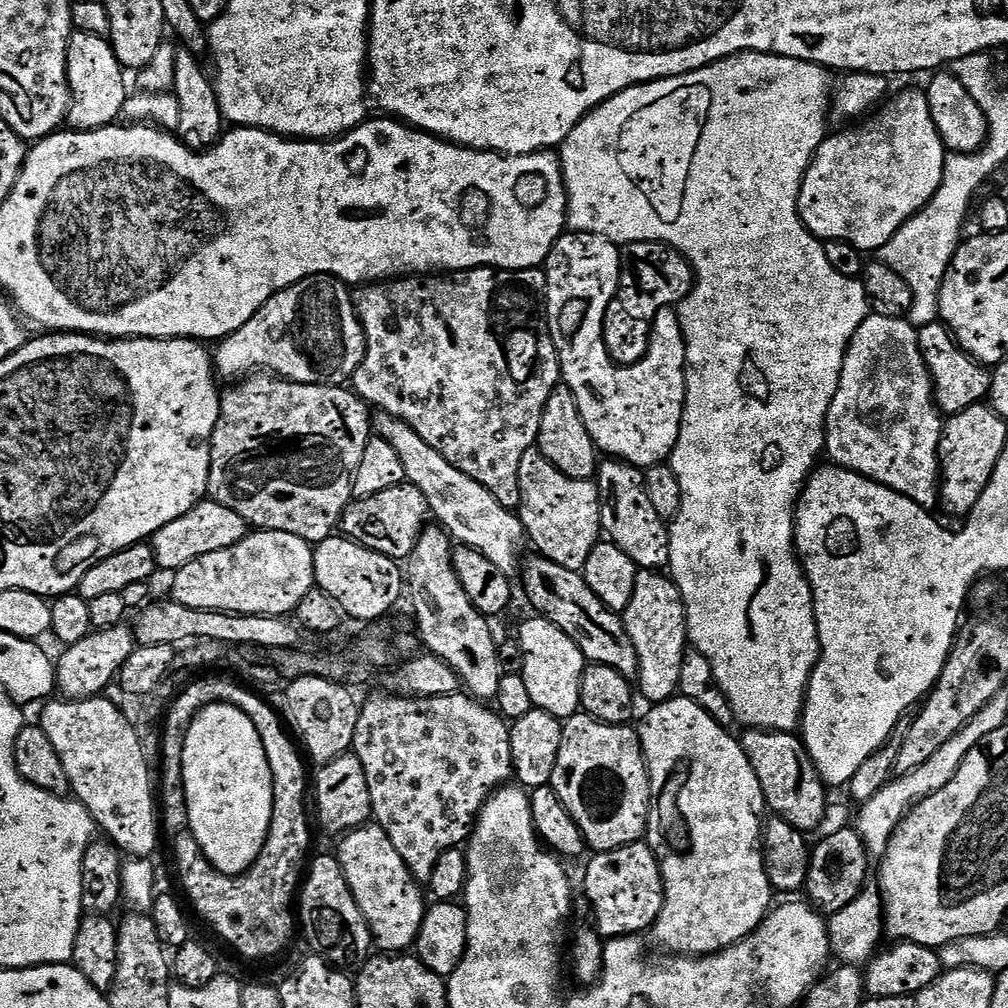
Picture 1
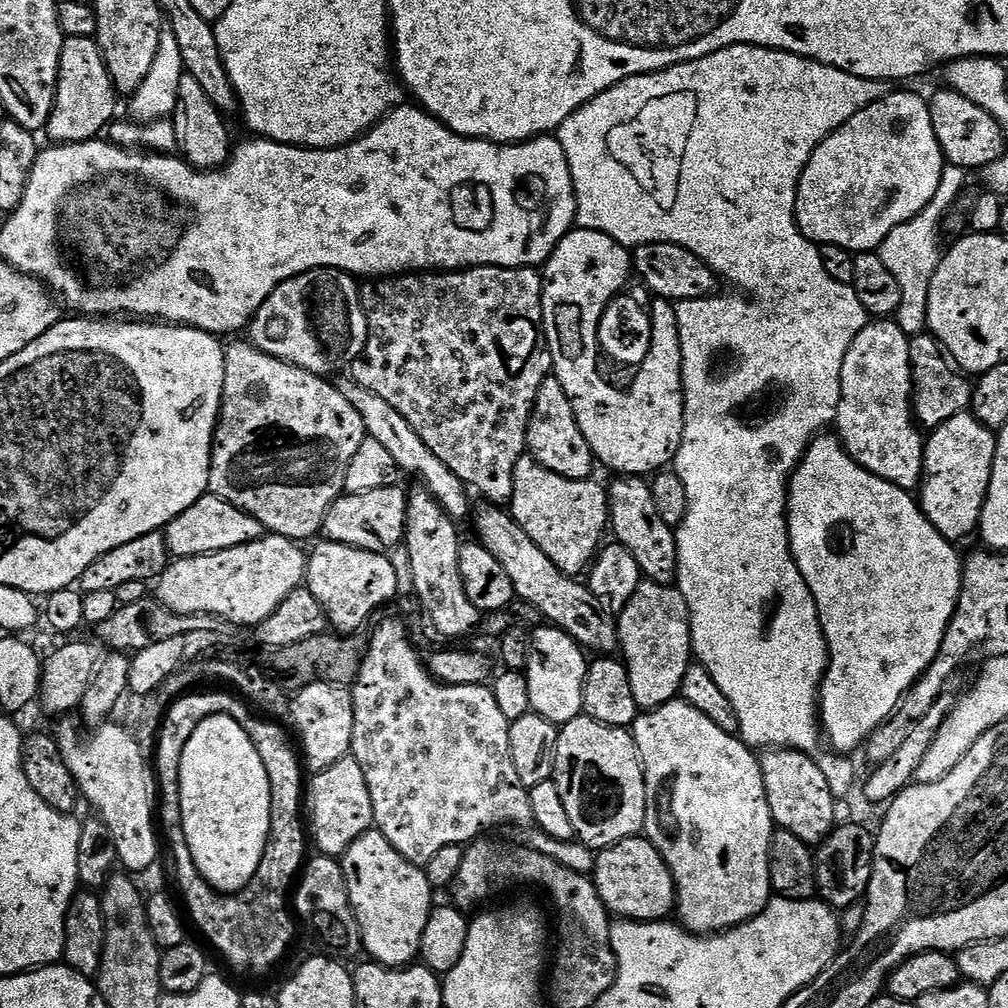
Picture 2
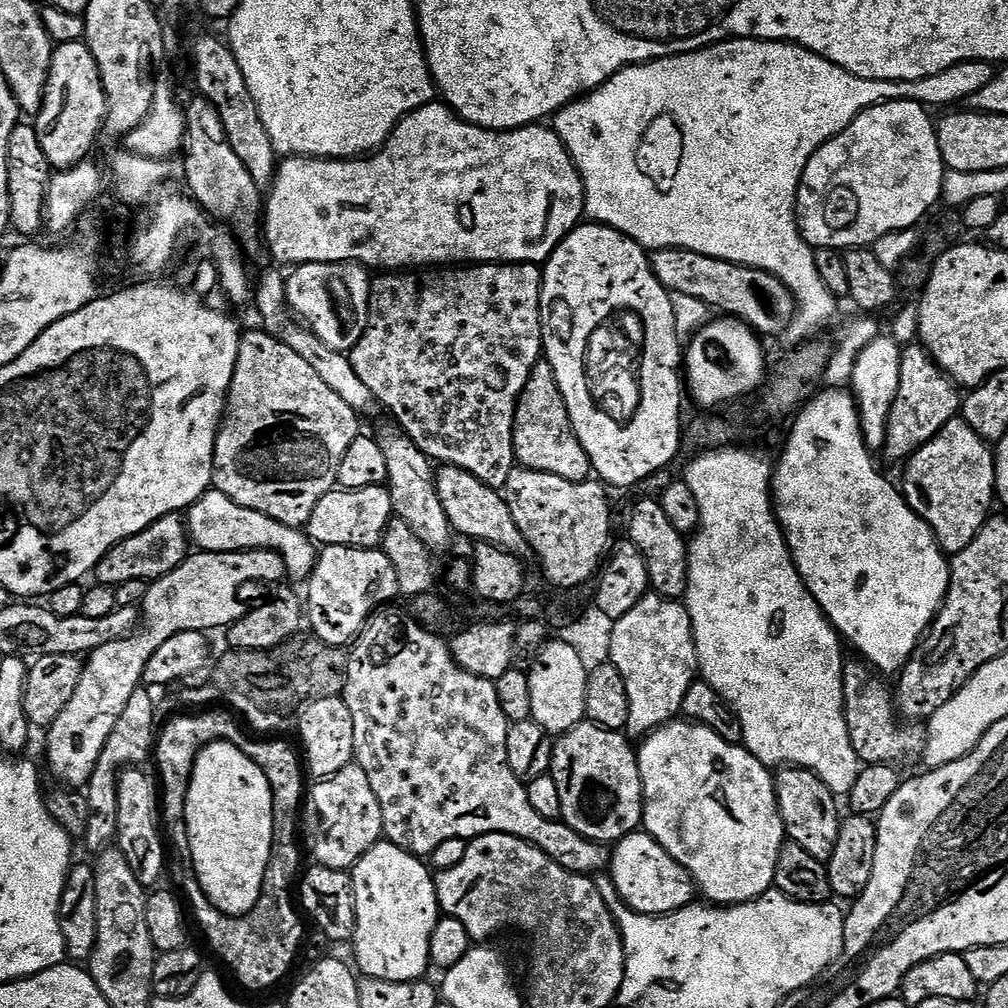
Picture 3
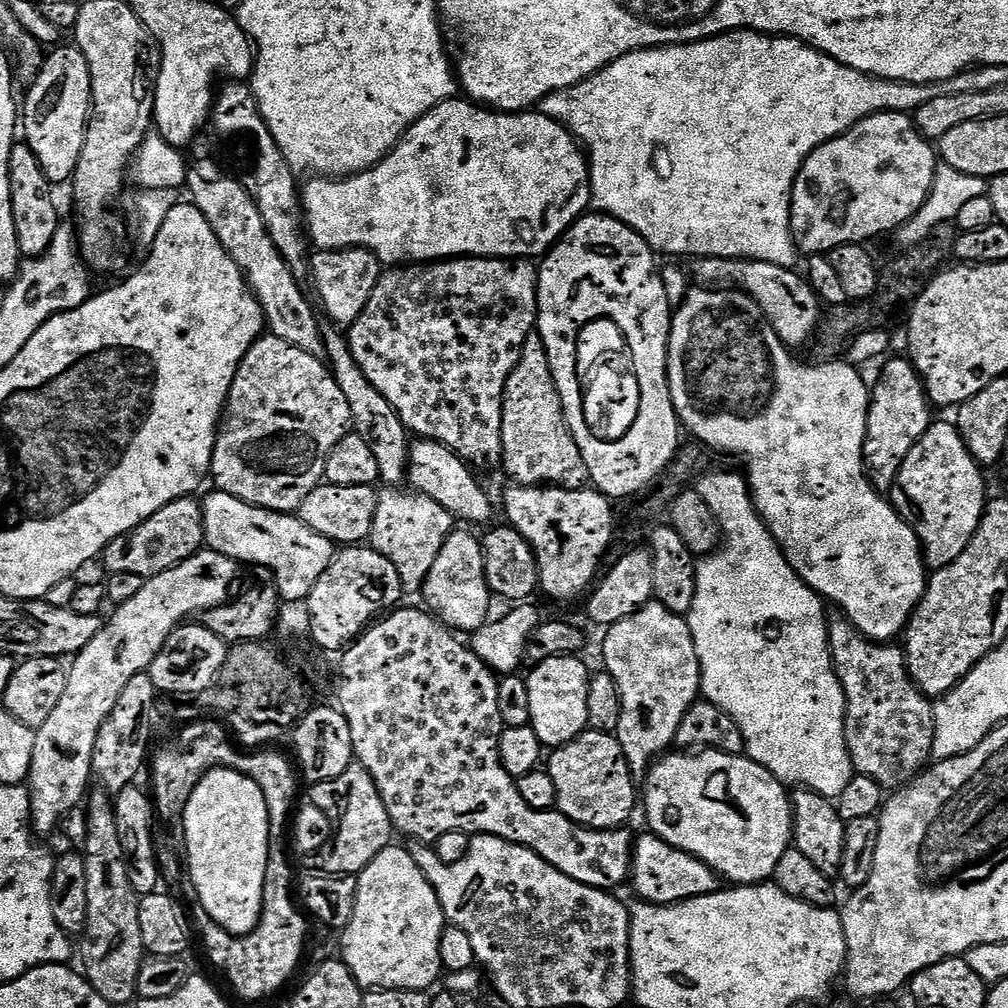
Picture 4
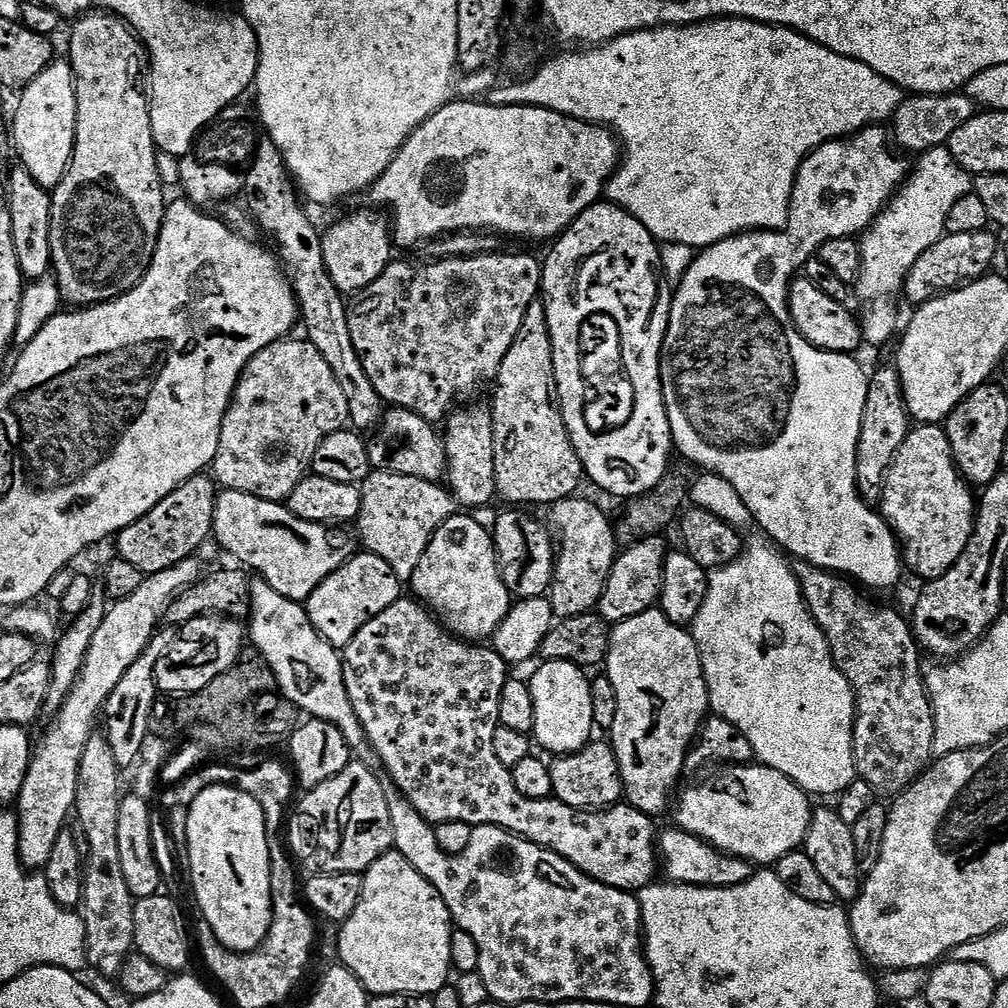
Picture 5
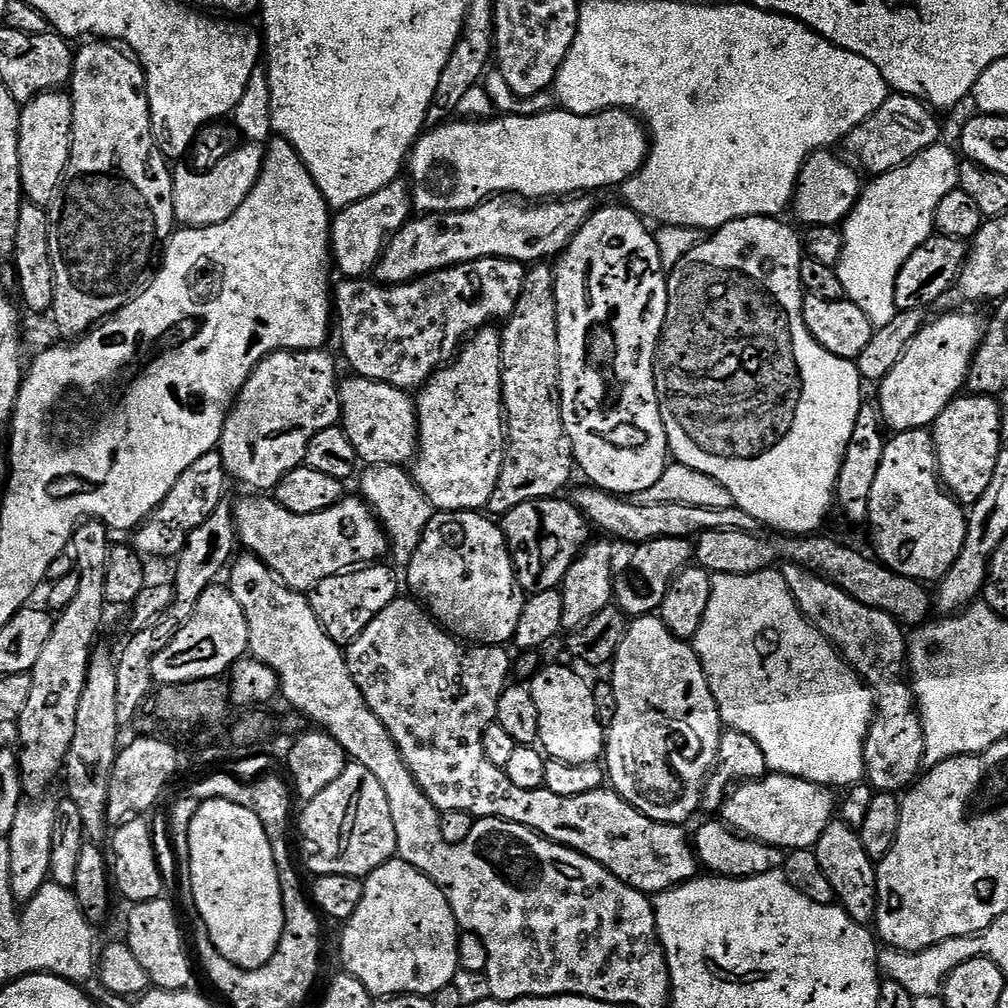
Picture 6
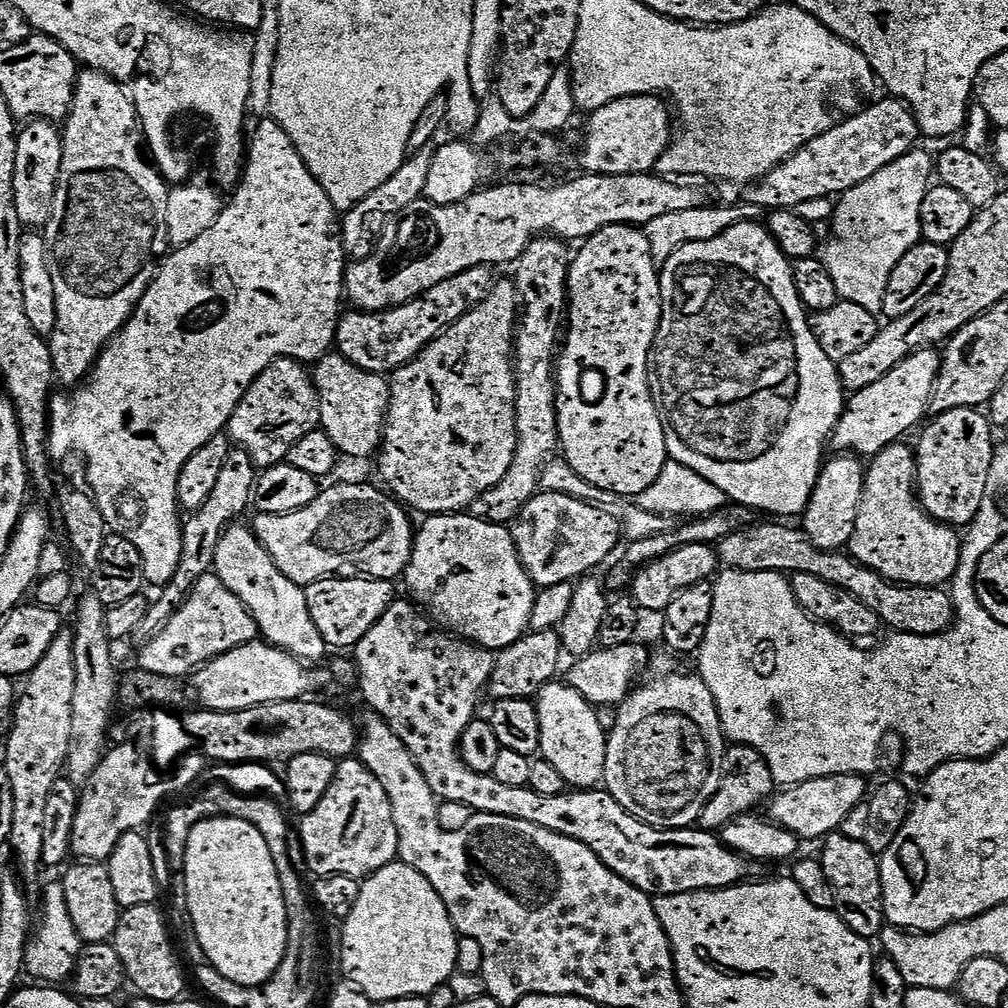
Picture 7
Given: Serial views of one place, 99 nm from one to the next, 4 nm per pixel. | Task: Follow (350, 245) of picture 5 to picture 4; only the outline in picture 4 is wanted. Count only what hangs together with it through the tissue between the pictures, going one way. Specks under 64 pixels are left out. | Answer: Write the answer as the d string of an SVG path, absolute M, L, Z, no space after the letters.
M330 248L320 250L310 260L310 281L316 287L324 312L336 326L350 326L362 314L374 286L380 280L380 259L365 248Z

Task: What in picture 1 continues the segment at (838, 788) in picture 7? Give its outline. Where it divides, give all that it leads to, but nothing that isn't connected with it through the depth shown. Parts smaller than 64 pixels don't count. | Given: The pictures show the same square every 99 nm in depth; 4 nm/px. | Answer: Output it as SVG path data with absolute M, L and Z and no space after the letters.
M675 695L671 700L663 700L661 704L652 704L649 707L649 712L645 714L644 721L638 724L638 731L640 734L640 745L644 751L644 761L648 764L648 781L652 784L652 805L648 808L648 831L646 833L646 843L651 848L652 853L656 856L656 861L660 863L660 873L664 879L664 905L662 910L658 914L655 924L650 929L650 937L657 944L658 947L664 948L665 953L675 954L678 956L711 956L713 952L722 952L725 948L733 948L736 944L740 943L748 936L751 936L753 930L764 920L764 917L768 915L770 909L773 907L774 901L774 889L771 882L766 878L766 870L764 869L764 854L762 851L762 819L760 815L765 815L766 805L764 802L764 795L762 794L762 786L758 782L758 774L754 774L754 766L750 762L750 758L746 758L744 753L744 747L740 745L739 739L729 729L722 727L718 722L714 722L714 718L710 718L710 714L706 714L706 710L702 710L702 706L698 706L694 702L690 702L686 697L682 695Z

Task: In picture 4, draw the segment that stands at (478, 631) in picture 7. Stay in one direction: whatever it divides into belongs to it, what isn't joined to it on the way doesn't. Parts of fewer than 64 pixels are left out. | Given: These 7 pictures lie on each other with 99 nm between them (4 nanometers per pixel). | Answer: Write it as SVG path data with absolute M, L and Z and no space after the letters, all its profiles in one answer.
M453 530L445 538L445 544L438 550L434 566L430 566L429 576L423 584L423 598L428 603L427 611L457 633L471 634L488 623L488 611L492 608L494 597L486 582L484 546L477 537L475 540L468 532Z

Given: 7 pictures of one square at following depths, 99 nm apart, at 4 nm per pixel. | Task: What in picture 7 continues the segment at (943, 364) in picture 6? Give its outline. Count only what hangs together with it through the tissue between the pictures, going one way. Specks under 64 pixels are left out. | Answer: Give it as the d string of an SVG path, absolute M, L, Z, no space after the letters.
M931 347L905 358L896 368L890 370L881 381L851 393L844 414L833 432L831 447L840 454L855 454L861 458L877 456L886 446L897 443L904 435L930 412L932 392L940 375L942 356Z

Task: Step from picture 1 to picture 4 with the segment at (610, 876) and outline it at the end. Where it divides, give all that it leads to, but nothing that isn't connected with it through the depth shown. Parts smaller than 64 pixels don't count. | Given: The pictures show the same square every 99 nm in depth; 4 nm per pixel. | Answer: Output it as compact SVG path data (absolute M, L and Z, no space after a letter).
M648 830L645 836L637 835L634 840L631 884L635 895L647 904L677 904L721 891L722 878L713 868L706 866L706 862L686 854L686 850L670 846L670 842Z

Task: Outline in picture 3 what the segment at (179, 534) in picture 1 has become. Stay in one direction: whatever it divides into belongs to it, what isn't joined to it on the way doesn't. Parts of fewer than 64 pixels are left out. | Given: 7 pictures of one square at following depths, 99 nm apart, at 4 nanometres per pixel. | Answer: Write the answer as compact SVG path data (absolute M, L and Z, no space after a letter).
M215 490L194 501L187 509L186 523L191 543L201 552L277 552L285 573L300 582L307 581L316 565L318 548L309 540L307 531L274 522L274 518L258 510L238 506L238 502Z

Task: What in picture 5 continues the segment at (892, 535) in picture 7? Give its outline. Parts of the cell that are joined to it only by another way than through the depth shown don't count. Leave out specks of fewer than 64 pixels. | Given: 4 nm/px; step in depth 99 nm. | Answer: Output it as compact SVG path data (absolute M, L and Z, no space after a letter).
M916 424L892 459L892 465L888 467L882 515L892 525L892 531L900 542L903 567L907 571L909 568L910 571L917 572L921 581L937 580L939 576L946 574L946 570L953 568L958 558L962 558L962 550L966 550L972 537L972 528L976 525L978 504L974 496L972 500L971 491L973 489L968 481L956 468L947 431L939 424Z

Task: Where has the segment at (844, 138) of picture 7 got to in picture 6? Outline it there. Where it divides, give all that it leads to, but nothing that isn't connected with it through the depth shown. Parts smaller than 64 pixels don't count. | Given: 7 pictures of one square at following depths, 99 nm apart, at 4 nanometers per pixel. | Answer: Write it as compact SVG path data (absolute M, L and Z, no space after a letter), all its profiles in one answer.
M889 94L886 102L874 110L846 138L846 145L854 155L860 156L859 167L865 173L872 172L873 177L881 176L895 168L903 168L922 150L935 148L941 143L940 124L936 121L937 113L924 101L913 96Z

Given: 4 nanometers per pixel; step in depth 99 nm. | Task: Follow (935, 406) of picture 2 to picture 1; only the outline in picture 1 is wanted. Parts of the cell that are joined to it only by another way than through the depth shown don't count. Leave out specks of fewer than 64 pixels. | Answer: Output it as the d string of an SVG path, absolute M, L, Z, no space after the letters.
M937 322L919 329L920 348L924 352L924 361L928 373L932 375L932 386L936 397L936 407L945 417L957 416L962 410L981 403L987 397L992 385L992 373L978 360L973 360L956 343L947 324Z

